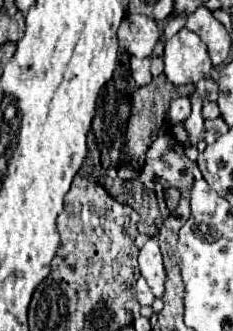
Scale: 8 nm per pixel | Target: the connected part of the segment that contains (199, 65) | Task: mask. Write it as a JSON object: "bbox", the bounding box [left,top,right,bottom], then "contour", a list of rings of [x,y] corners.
{"bbox":[165,29,211,85],"contour":[[[181,29],[165,41],[165,77],[173,85],[197,83],[211,71],[205,43],[189,29]]]}

